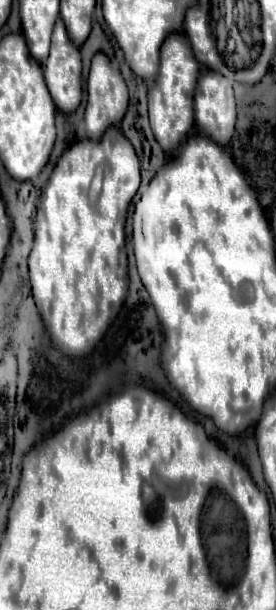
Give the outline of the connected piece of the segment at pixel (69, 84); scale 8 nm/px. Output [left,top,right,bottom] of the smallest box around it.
[41,18,83,114]

